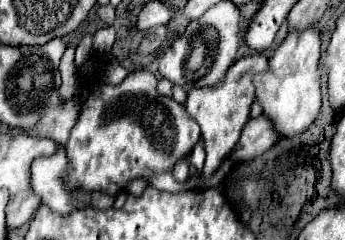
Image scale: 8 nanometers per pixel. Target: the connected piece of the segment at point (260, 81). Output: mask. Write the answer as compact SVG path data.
M316 26L288 32L282 44L270 58L268 72L256 76L256 100L262 104L264 114L276 122L274 128L280 136L294 136L304 132L318 116L320 110L320 32Z

